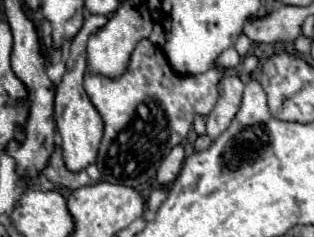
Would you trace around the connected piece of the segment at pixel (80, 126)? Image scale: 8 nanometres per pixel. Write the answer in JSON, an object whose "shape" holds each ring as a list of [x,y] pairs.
{"shape":[[[86,16],[80,34],[70,44],[70,58],[66,62],[66,74],[56,88],[56,98],[54,98],[56,132],[62,138],[62,144],[60,144],[62,160],[70,172],[80,172],[88,164],[94,164],[98,146],[102,140],[102,130],[104,130],[102,118],[100,118],[98,110],[92,106],[82,84],[84,84],[84,72],[86,72],[86,40],[90,34],[94,34],[98,28],[102,28],[106,22],[108,22],[108,16]]]}

